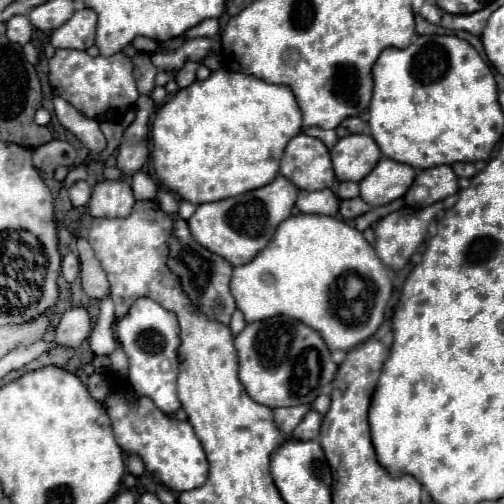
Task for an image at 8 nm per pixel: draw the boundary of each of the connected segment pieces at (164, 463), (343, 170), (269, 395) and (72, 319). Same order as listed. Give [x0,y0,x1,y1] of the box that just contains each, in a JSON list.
[[105,388,209,492],[331,134,381,182],[235,316,337,408],[55,306,91,348]]

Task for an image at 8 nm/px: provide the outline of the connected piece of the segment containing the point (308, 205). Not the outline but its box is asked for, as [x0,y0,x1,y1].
[297,188,341,216]

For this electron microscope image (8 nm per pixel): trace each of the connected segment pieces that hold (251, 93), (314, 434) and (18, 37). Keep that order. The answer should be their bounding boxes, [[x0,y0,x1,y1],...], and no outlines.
[[151,68,301,204],[293,410,321,440],[7,16,33,46]]

